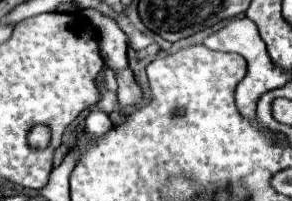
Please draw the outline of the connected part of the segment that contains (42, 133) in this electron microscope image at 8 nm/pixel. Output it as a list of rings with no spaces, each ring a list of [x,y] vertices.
[[[33,127],[29,133],[29,145],[35,149],[43,149],[49,141],[49,129],[47,127]]]

